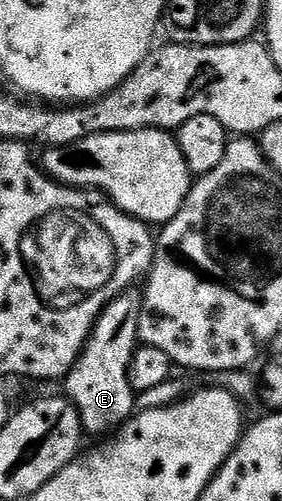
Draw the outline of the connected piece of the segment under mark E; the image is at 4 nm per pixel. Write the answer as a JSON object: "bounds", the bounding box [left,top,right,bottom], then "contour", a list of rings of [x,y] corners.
{"bounds":[63,290,141,437],"contour":[[[126,290],[109,303],[97,317],[97,325],[93,328],[85,351],[63,381],[64,395],[77,407],[81,427],[88,435],[90,432],[93,436],[104,437],[116,433],[134,415],[135,393],[129,381],[129,363],[139,347],[137,327],[141,315],[141,297],[140,291]]]}

